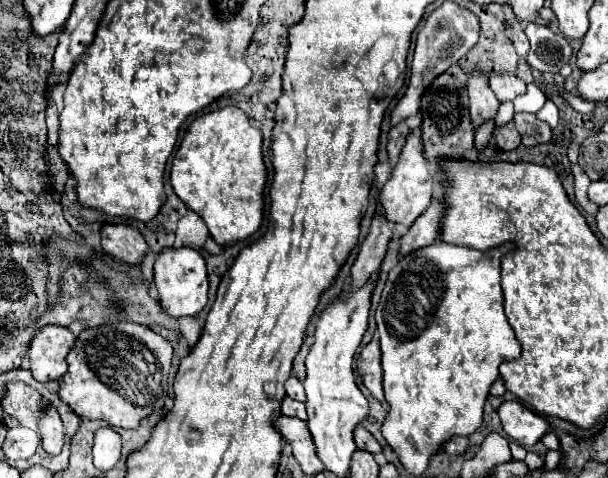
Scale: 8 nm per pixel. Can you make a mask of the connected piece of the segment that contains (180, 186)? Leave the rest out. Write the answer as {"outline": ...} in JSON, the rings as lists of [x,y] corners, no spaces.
{"outline":[[[225,106],[215,112],[207,112],[199,118],[195,118],[185,138],[179,144],[179,150],[171,164],[171,186],[175,194],[185,202],[185,206],[193,212],[197,212],[203,222],[209,228],[211,238],[225,246],[231,242],[245,240],[253,232],[259,230],[263,220],[263,188],[267,180],[267,170],[263,164],[261,154],[261,132],[253,126],[253,120],[239,110],[237,106]]]}

